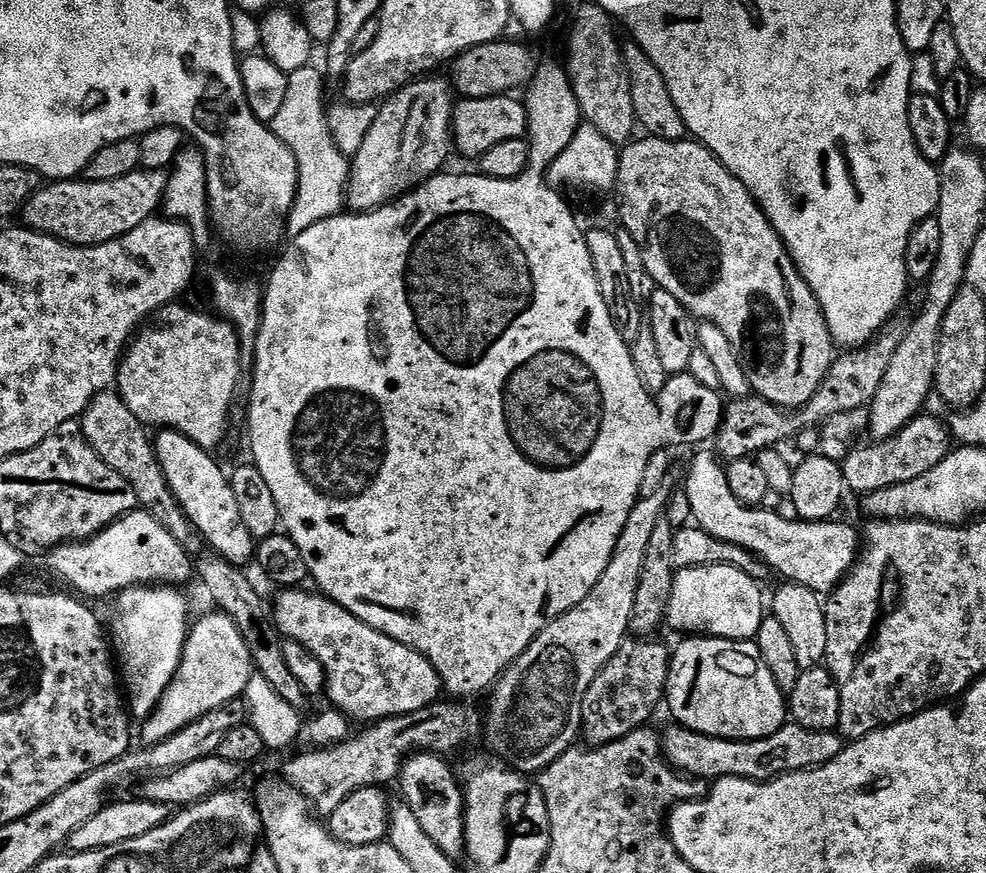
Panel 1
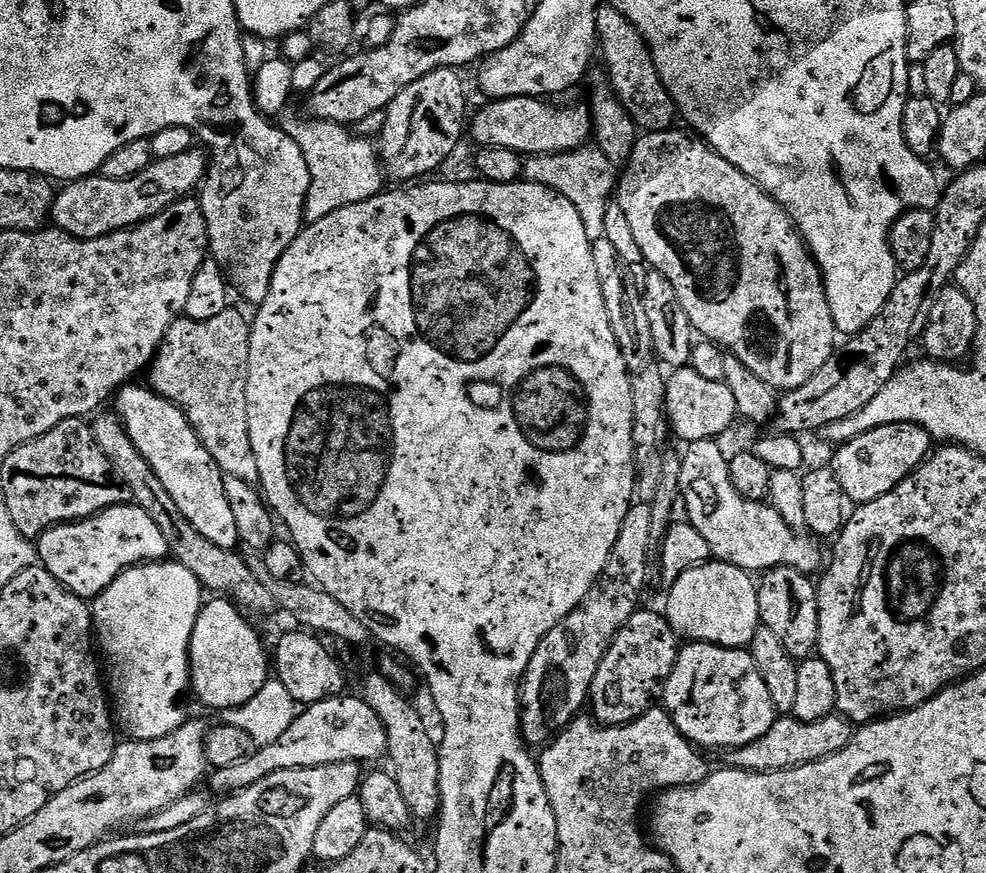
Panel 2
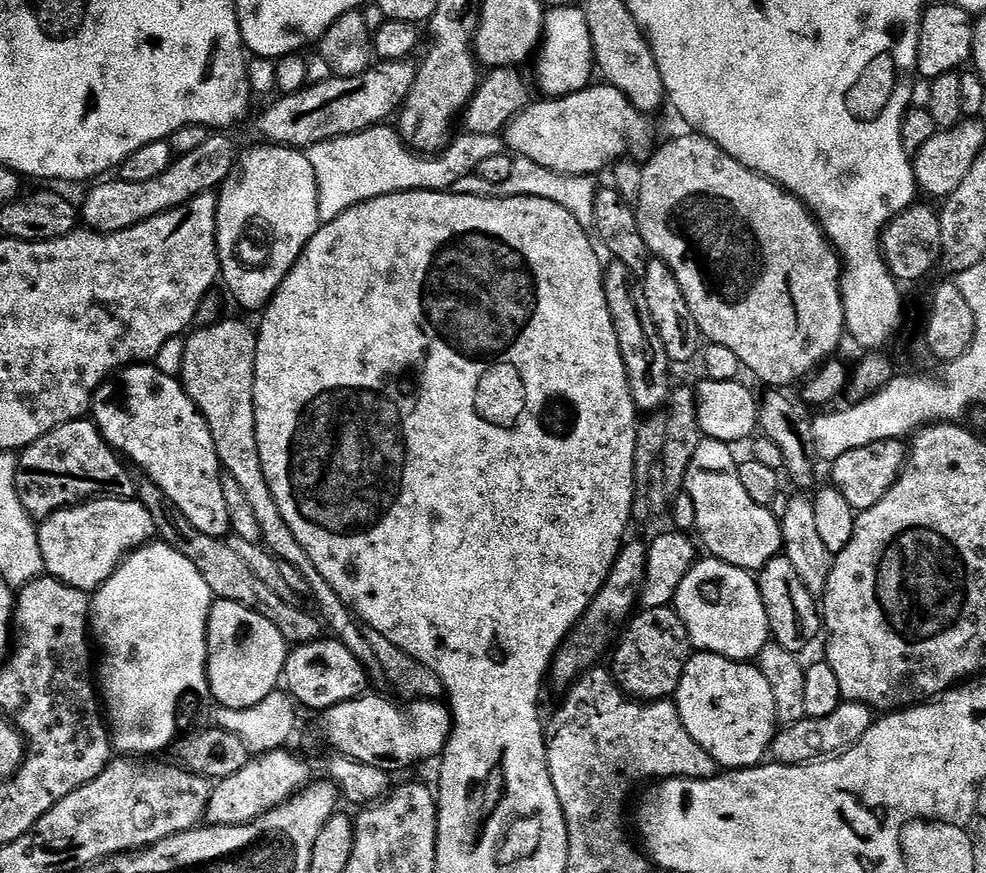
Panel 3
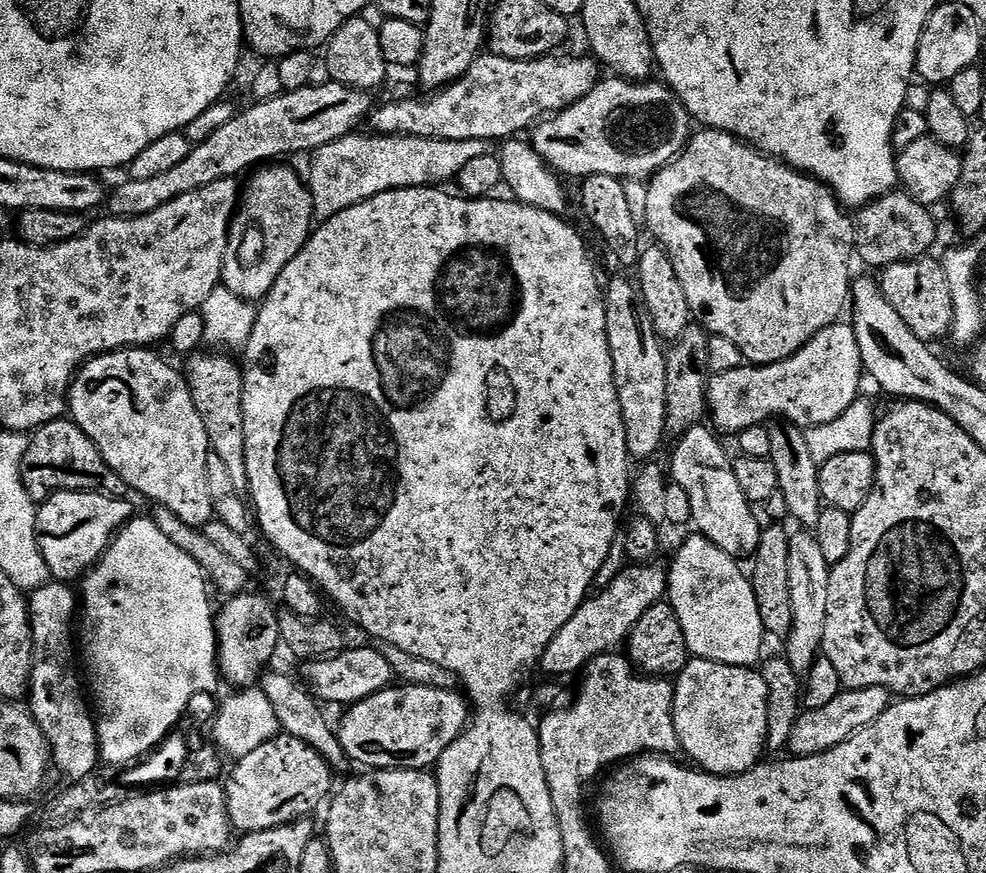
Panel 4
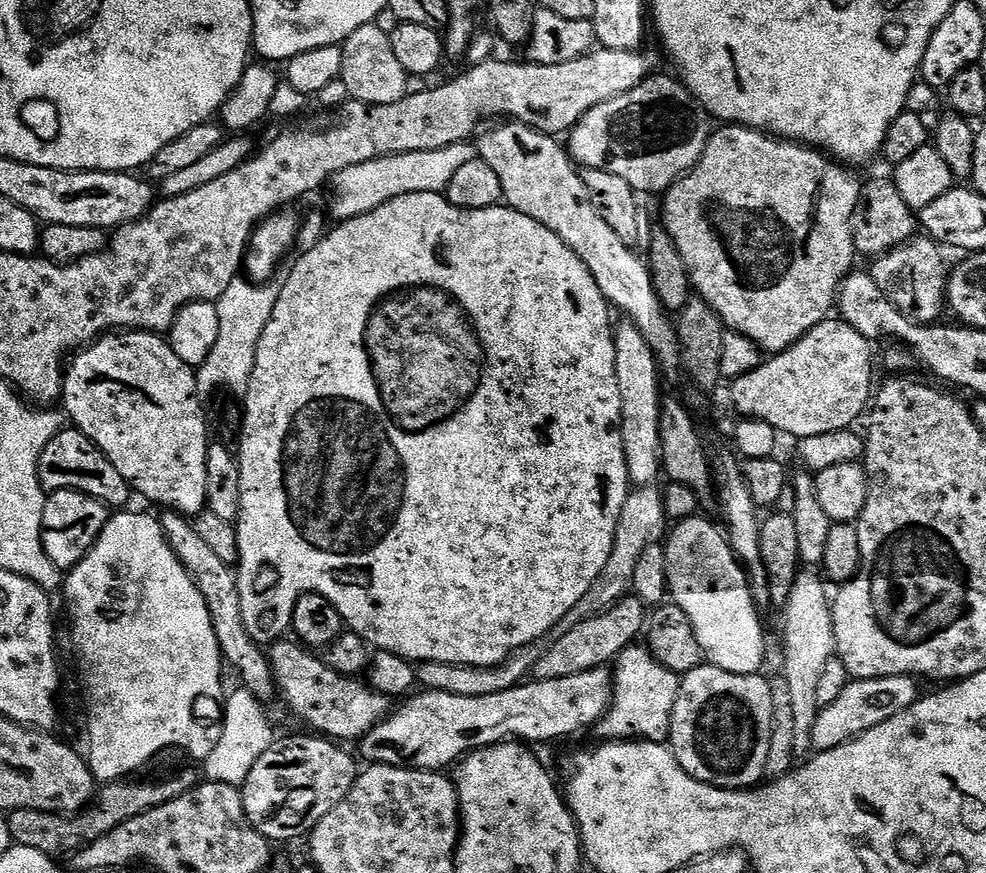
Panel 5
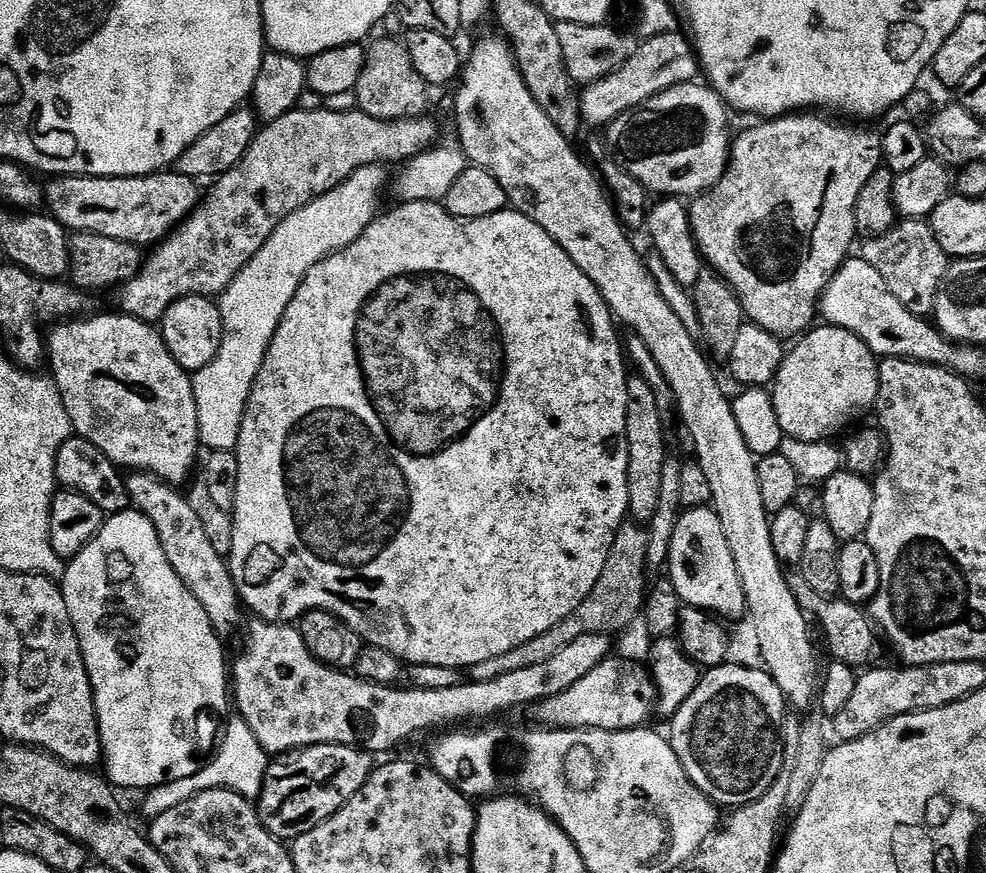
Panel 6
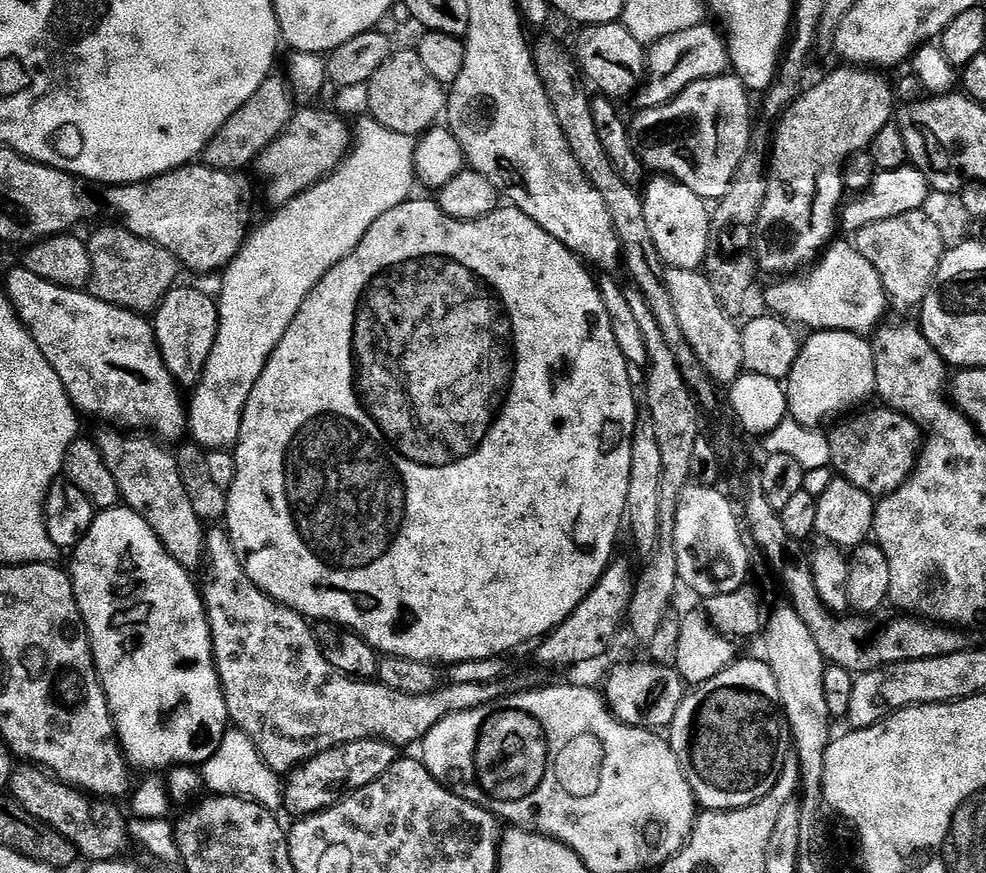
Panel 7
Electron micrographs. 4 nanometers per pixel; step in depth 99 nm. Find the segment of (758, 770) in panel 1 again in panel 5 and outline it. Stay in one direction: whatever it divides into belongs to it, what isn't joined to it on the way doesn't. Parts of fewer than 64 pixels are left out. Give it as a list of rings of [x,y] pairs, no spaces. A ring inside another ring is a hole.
[[[891,676],[890,678],[866,678],[865,680],[849,679],[848,684],[830,702],[830,706],[820,708],[814,724],[812,747],[816,752],[834,750],[854,738],[858,738],[866,730],[874,730],[874,726],[882,726],[890,718],[902,714],[902,710],[910,710],[922,695],[917,681],[910,676]]]

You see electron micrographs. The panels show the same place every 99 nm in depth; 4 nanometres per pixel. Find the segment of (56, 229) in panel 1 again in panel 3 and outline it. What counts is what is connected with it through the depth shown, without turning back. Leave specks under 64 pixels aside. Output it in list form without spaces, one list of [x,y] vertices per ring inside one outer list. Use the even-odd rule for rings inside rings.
[[[212,134],[209,135],[209,138],[206,142],[202,143],[202,146],[197,148],[196,150],[191,151],[190,153],[186,154],[185,156],[173,159],[172,165],[168,167],[166,170],[166,174],[158,174],[158,178],[153,178],[151,182],[126,182],[125,180],[119,178],[113,178],[113,180],[105,179],[103,182],[105,184],[97,183],[95,186],[97,188],[92,188],[88,192],[88,197],[84,200],[84,208],[82,204],[82,220],[84,220],[89,229],[94,232],[121,232],[122,230],[126,230],[130,226],[138,226],[142,222],[146,222],[150,218],[154,218],[158,214],[162,214],[163,212],[169,212],[171,208],[177,208],[178,206],[182,206],[186,202],[190,202],[196,196],[202,195],[204,192],[212,192],[213,190],[219,189],[220,185],[223,184],[225,178],[227,178],[231,173],[232,169],[236,167],[236,161],[238,159],[238,147],[236,148],[236,144],[234,141],[228,137],[228,134]]]

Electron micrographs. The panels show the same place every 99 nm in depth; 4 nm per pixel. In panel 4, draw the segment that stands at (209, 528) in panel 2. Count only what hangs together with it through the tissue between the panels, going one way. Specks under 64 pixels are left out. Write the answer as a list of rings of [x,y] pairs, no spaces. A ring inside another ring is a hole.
[[[151,347],[146,348],[122,348],[118,352],[106,352],[102,356],[93,356],[79,372],[76,373],[71,388],[68,389],[68,407],[70,409],[70,419],[98,446],[102,458],[122,478],[122,482],[128,485],[133,493],[141,492],[148,500],[153,500],[156,506],[161,509],[178,514],[182,522],[189,524],[191,528],[203,529],[205,524],[209,524],[214,519],[210,498],[210,486],[208,485],[207,458],[210,453],[208,447],[208,435],[206,426],[202,422],[202,414],[198,406],[194,406],[192,391],[188,389],[188,381],[185,373],[180,372],[172,364],[167,364],[162,357]]]

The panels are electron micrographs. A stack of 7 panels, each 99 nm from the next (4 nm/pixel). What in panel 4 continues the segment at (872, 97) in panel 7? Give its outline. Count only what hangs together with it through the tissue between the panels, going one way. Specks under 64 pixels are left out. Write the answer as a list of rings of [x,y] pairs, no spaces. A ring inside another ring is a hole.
[[[704,128],[697,131],[689,139],[688,147],[680,153],[647,181],[649,197],[647,199],[646,228],[652,231],[652,236],[659,247],[666,250],[670,262],[674,262],[674,274],[678,274],[678,282],[682,282],[682,290],[686,293],[686,302],[690,302],[693,321],[705,332],[730,338],[738,350],[742,350],[745,361],[749,365],[778,364],[790,358],[810,338],[817,336],[822,330],[826,330],[841,319],[840,316],[850,304],[850,289],[854,283],[852,276],[852,260],[854,264],[854,245],[856,233],[854,220],[846,211],[843,204],[836,199],[832,189],[827,188],[820,180],[813,176],[806,176],[789,168],[787,164],[781,164],[763,152],[757,152],[755,148],[732,136],[729,132],[720,132],[717,128]]]

